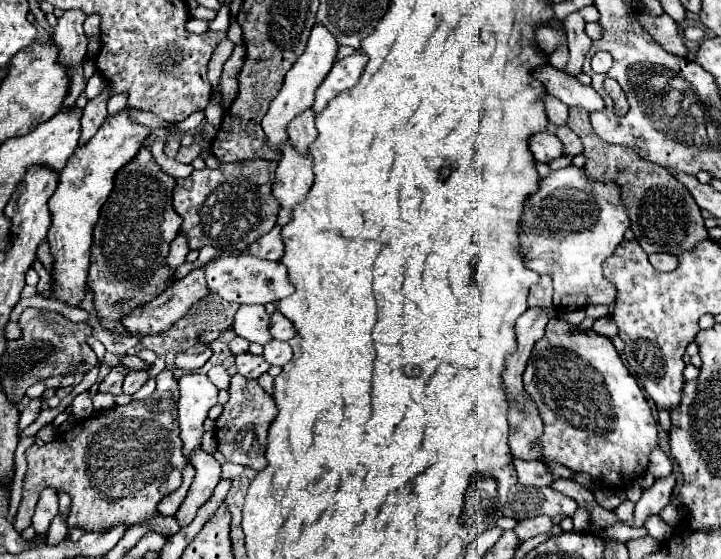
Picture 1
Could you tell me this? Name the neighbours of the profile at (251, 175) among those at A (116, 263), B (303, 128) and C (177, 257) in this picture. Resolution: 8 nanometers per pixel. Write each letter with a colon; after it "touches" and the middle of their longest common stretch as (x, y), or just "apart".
A: touches (173, 206)
B: apart
C: touches (187, 239)

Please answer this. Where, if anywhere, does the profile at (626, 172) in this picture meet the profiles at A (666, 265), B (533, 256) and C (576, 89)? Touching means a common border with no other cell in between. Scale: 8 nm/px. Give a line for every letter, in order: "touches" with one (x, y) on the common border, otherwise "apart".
A: touches (664, 252)
B: touches (617, 185)
C: touches (580, 108)

